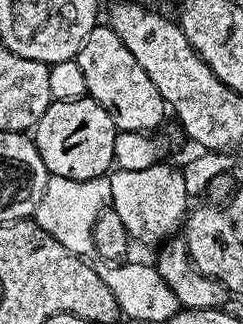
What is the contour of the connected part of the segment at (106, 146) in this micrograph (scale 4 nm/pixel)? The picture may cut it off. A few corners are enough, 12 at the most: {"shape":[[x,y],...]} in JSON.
{"shape":[[91,97],[33,128],[48,175],[102,178],[117,131]]}

